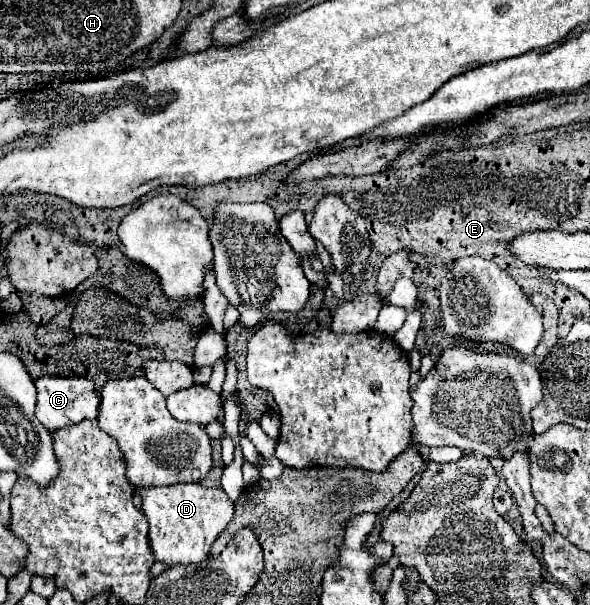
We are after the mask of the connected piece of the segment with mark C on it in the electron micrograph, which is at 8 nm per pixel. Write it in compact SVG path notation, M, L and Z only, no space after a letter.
M42 376L34 380L36 390L38 390L38 402L36 402L36 418L50 430L58 430L62 426L86 420L86 418L96 418L98 416L98 404L100 398L94 394L94 382L82 376Z

